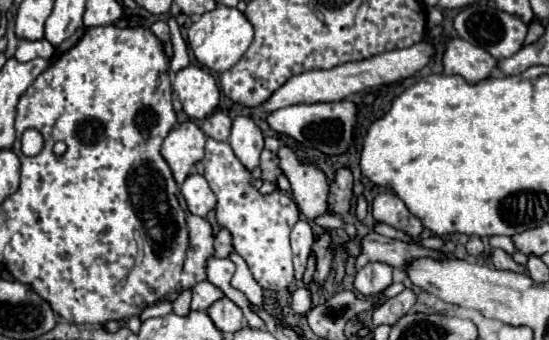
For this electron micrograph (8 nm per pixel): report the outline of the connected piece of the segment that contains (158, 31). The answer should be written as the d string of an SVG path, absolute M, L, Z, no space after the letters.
M156 20L152 26L150 26L150 30L162 40L162 42L166 42L166 54L168 56L172 56L172 46L170 46L170 32L168 32L168 24L164 22L164 20Z

